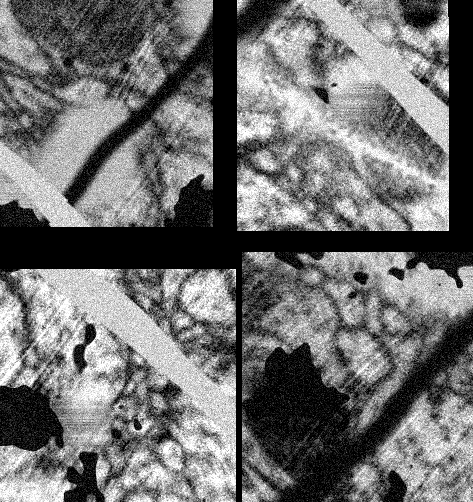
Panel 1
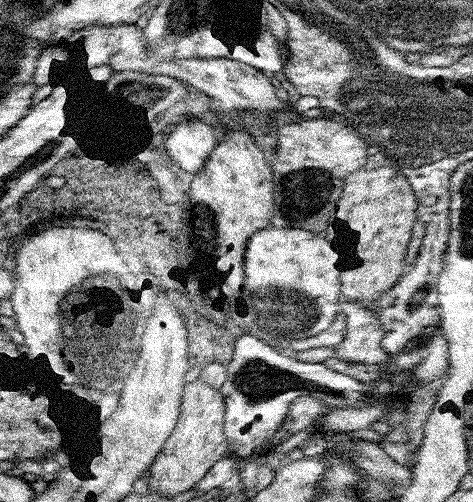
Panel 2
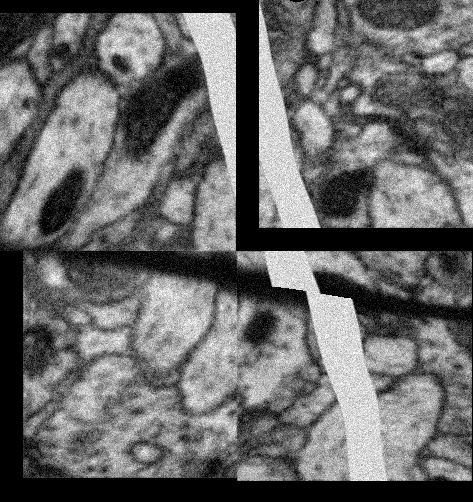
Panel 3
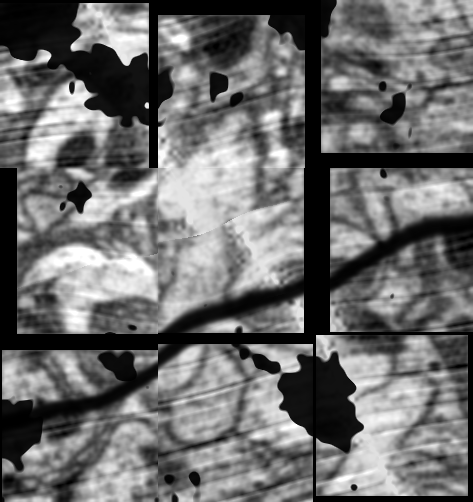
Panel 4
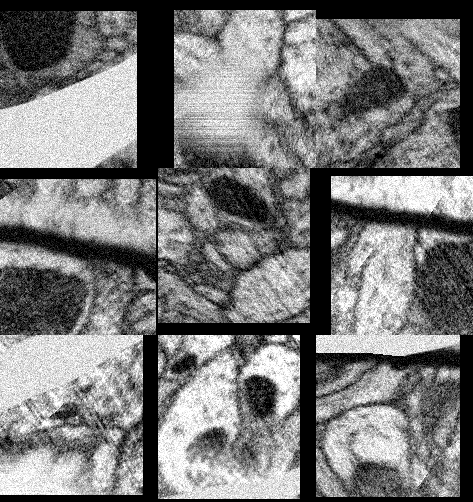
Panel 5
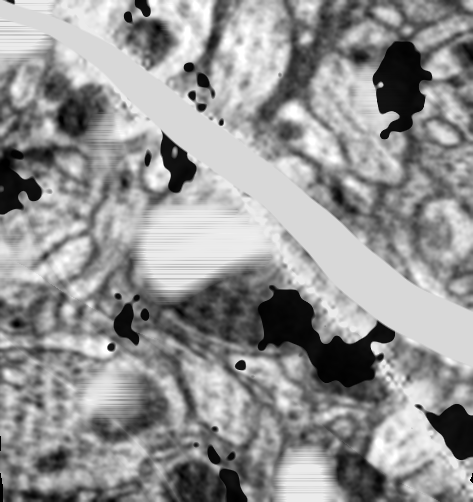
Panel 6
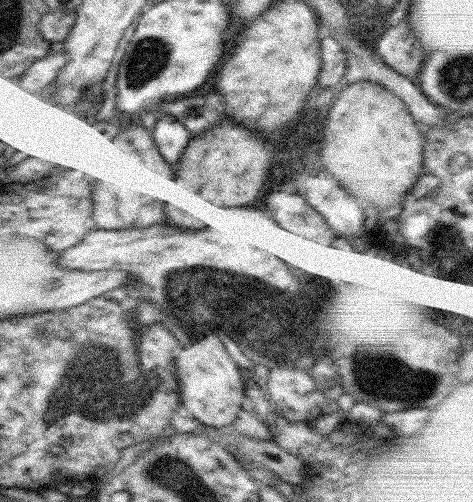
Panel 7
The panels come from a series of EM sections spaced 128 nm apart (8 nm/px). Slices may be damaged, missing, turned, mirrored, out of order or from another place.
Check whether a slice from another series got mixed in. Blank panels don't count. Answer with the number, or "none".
1

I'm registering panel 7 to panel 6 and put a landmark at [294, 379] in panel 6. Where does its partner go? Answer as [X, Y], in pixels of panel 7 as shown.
[323, 397]

